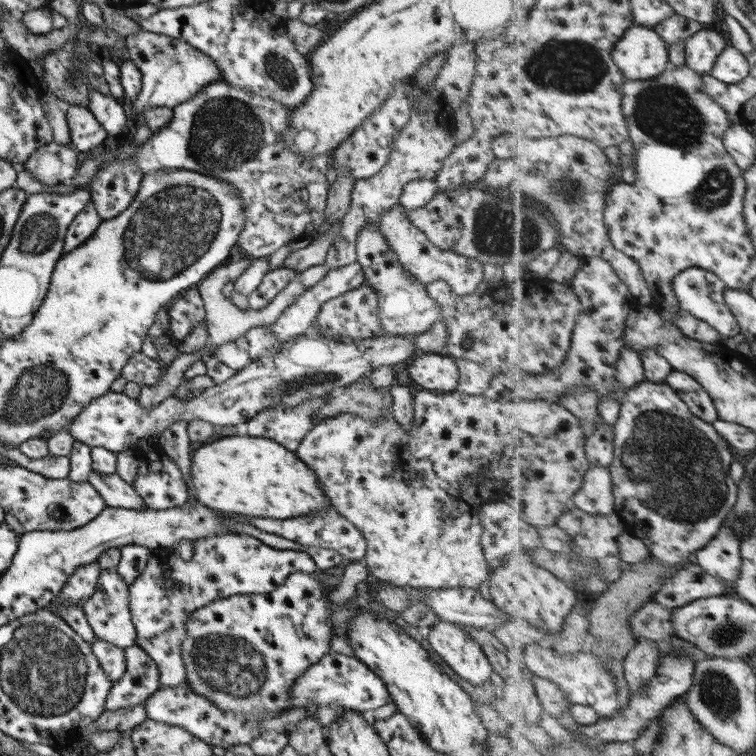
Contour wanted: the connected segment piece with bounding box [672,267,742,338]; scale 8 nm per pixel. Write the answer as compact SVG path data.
M701 267L688 268L674 278L672 287L679 297L682 310L708 322L722 334L723 338L742 334L742 328L724 297L727 286L718 274Z

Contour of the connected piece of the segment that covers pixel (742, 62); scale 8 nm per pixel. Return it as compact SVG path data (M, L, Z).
M733 45L728 46L716 60L711 74L725 84L739 84L750 73L748 58Z

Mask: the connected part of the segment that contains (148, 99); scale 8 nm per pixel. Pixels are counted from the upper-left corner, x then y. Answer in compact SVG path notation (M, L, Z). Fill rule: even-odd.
M139 31L125 36L124 40L129 59L141 73L139 93L131 102L132 111L137 116L153 107L172 109L175 105L193 98L203 86L222 80L214 62L182 39Z

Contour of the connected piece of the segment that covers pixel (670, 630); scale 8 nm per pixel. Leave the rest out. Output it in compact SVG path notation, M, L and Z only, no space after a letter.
M653 600L647 602L631 618L630 627L634 636L644 636L659 643L677 637L673 624L675 608L667 608Z

